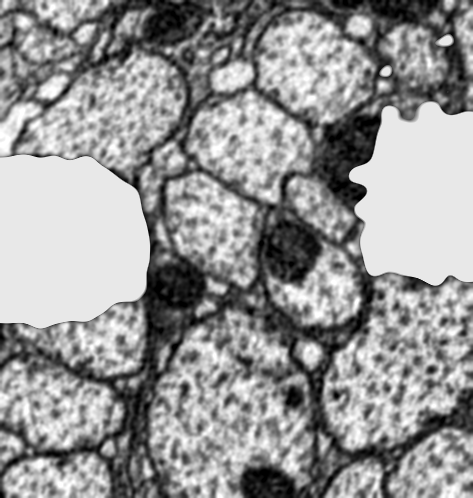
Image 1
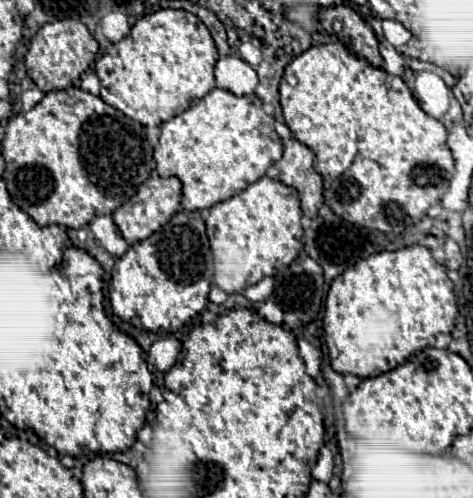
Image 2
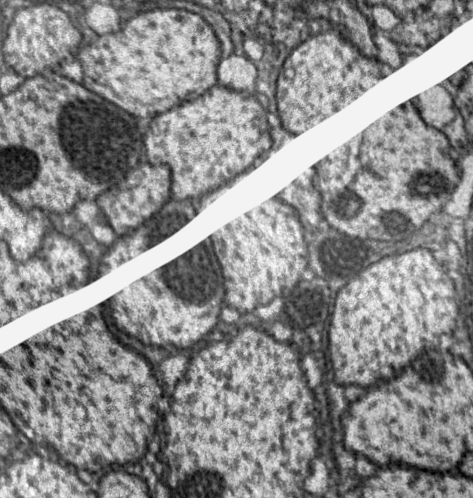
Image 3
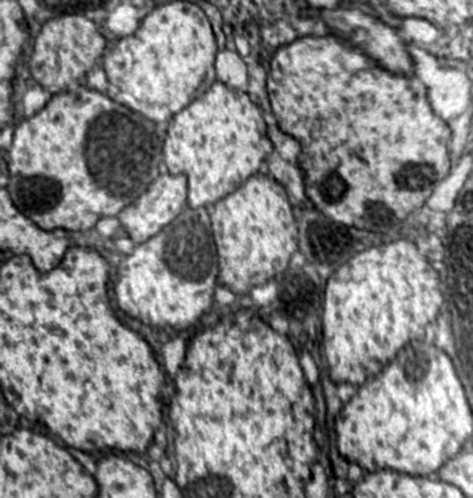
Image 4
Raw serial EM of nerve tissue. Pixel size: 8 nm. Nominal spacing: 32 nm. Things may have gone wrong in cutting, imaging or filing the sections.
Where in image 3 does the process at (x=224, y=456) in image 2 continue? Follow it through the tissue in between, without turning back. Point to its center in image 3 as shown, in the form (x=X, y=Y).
(x=238, y=435)

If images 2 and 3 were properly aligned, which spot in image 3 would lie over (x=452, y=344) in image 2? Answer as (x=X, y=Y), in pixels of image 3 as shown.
(x=456, y=346)

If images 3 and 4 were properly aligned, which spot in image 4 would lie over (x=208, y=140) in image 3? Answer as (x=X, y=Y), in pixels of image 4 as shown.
(x=217, y=142)

